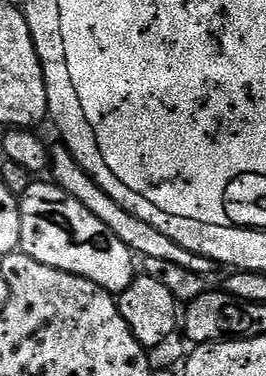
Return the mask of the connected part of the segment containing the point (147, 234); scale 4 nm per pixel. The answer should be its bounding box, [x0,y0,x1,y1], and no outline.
[50,142,218,278]

